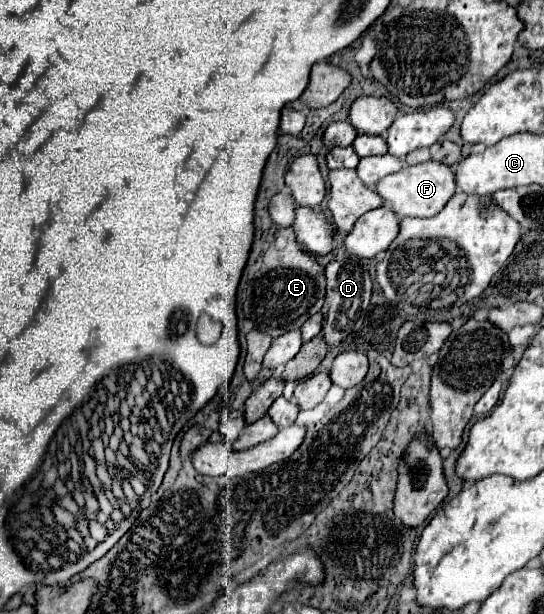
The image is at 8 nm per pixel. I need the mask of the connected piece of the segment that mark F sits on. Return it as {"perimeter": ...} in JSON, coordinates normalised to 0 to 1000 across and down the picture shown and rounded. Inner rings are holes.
{"perimeter":[[[789,261],[778,267],[763,267],[763,270],[741,270],[733,280],[722,280],[700,290],[689,309],[733,355],[744,355],[744,352],[789,355],[814,342],[814,336],[836,316],[840,303],[833,293],[833,277],[825,270]]]}

